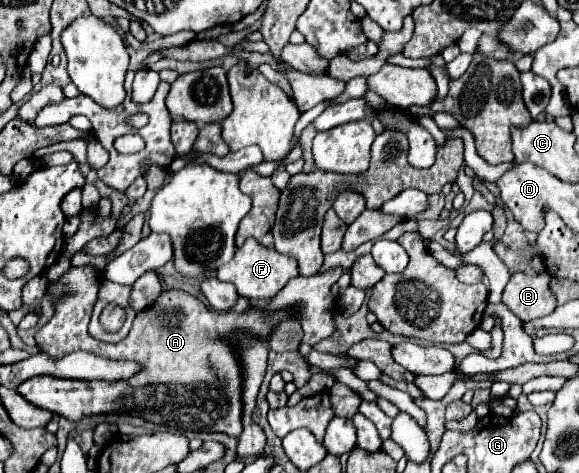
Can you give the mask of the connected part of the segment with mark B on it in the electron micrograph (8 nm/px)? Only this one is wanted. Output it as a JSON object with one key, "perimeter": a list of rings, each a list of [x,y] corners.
{"perimeter":[[[511,274],[511,280],[503,290],[503,304],[523,322],[551,314],[555,310],[555,296],[549,288],[547,274]]]}

